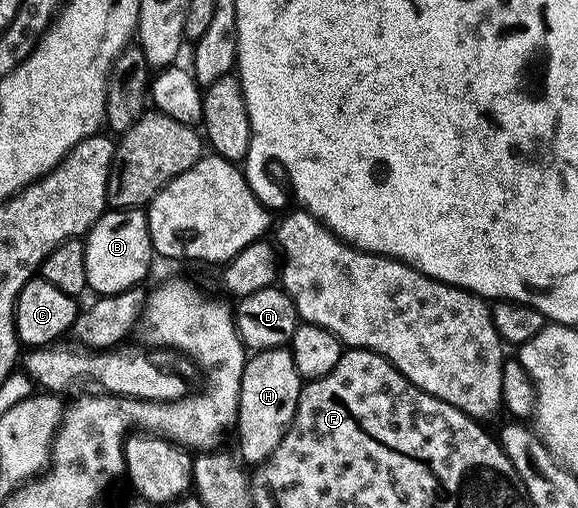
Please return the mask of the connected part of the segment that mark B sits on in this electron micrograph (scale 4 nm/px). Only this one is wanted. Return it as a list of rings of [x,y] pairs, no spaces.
[[[109,210],[92,227],[92,231],[86,237],[86,278],[89,289],[93,293],[96,291],[97,297],[121,296],[122,293],[129,292],[131,288],[140,288],[143,280],[148,276],[148,271],[152,268],[152,260],[154,261],[154,253],[147,211]]]

